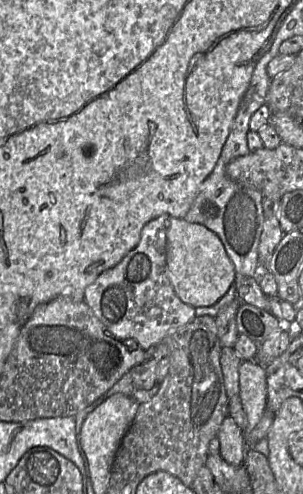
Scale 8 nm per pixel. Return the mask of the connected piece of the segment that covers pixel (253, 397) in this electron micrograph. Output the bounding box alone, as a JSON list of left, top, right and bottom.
[239,362,266,438]

